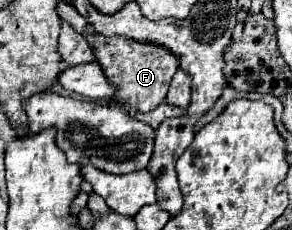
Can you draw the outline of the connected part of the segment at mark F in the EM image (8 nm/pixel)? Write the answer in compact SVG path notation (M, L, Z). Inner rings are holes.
M84 33L90 41L90 47L94 49L96 61L102 65L106 77L118 87L116 101L124 109L132 113L148 113L154 107L158 107L168 93L170 81L178 69L176 57L166 51L164 47L150 45L150 43L138 43L128 37L102 37L102 35L88 35Z

